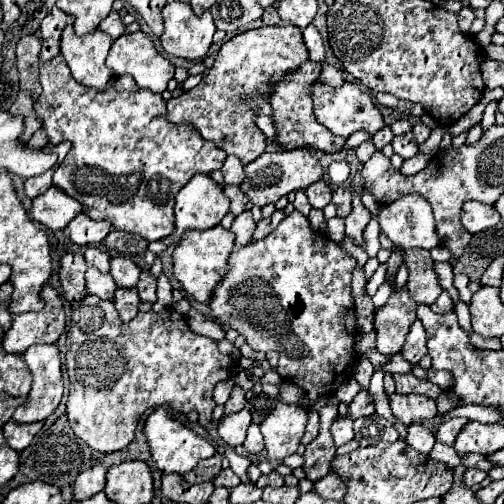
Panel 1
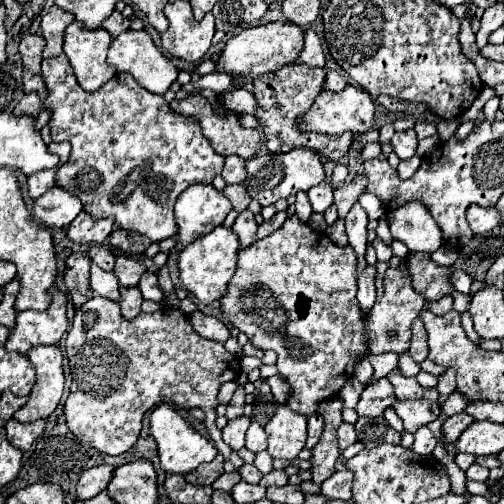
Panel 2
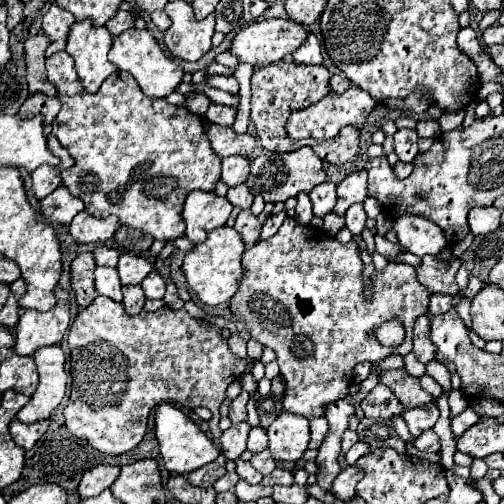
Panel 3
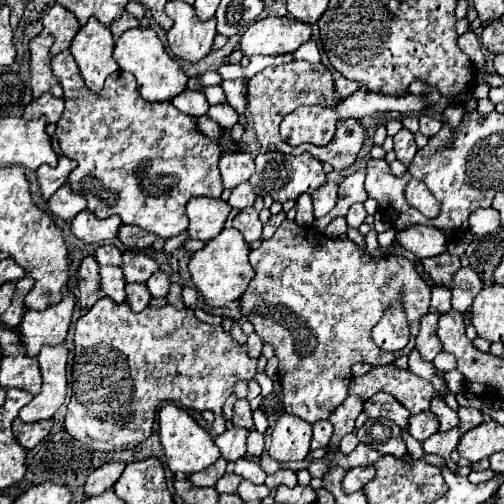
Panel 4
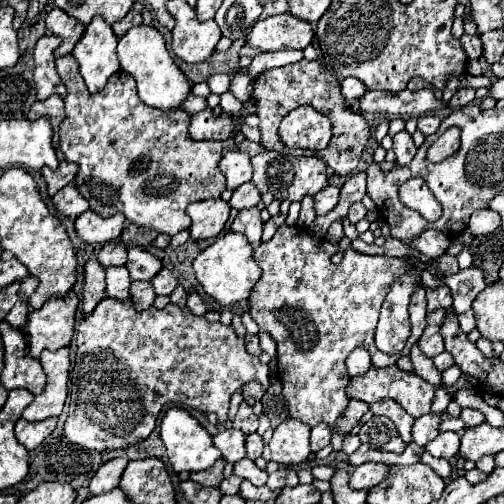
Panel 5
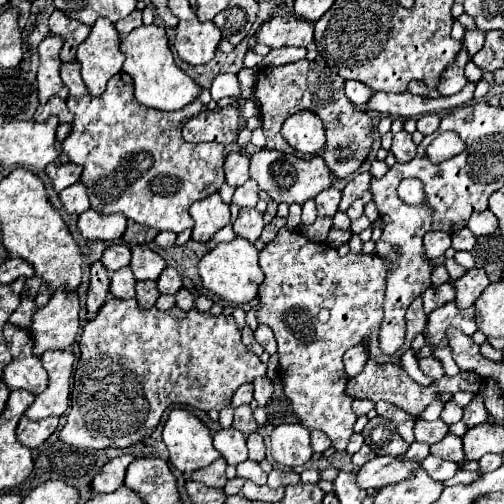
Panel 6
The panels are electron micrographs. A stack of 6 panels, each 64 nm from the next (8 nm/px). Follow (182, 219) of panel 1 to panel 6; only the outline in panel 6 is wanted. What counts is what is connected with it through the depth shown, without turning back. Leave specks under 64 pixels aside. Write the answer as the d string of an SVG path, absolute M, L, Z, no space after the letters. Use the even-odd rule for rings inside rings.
M214 194L192 204L190 216L194 218L192 238L196 242L208 242L218 230L222 230L230 222L230 208L222 202L218 194Z

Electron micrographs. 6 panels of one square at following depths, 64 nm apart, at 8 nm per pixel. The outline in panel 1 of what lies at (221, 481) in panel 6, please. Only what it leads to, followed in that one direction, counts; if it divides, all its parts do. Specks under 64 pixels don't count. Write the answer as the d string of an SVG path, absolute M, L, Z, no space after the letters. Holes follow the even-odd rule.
M214 454L212 458L200 460L200 464L196 468L192 468L190 472L186 472L184 478L188 482L192 482L192 484L200 484L200 482L212 480L220 470L222 470L222 456L220 454Z

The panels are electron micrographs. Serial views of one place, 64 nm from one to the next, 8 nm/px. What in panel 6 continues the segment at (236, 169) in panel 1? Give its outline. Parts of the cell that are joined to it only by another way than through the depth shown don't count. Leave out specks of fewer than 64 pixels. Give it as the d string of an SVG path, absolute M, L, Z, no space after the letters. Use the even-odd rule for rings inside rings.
M230 152L224 160L224 172L226 172L226 182L234 188L242 186L250 174L248 174L248 166L250 166L250 160L246 154L242 152Z

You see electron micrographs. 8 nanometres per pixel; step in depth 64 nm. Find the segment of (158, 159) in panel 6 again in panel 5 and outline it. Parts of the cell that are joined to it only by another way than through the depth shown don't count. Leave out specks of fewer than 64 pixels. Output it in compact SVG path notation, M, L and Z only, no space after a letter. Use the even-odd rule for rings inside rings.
M72 54L56 60L56 70L68 90L66 102L66 118L58 128L60 150L68 162L78 164L78 172L74 178L76 188L90 202L90 210L108 218L116 212L124 214L128 222L138 226L156 230L158 234L174 236L190 226L186 206L194 200L218 198L226 184L224 176L218 170L218 162L222 156L222 144L212 140L194 140L188 136L191 115L181 108L160 110L144 104L136 94L136 80L128 72L116 72L110 76L106 88L98 94L90 94L82 74L78 72L78 62Z

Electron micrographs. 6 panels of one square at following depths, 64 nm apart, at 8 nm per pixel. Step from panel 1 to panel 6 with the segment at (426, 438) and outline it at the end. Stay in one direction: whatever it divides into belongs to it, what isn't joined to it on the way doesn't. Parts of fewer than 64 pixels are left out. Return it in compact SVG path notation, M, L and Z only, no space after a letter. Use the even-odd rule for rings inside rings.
M448 432L440 442L430 446L430 454L438 456L442 460L450 460L450 462L462 464L464 452L462 452L462 440L460 440L460 436L454 436L454 434Z

